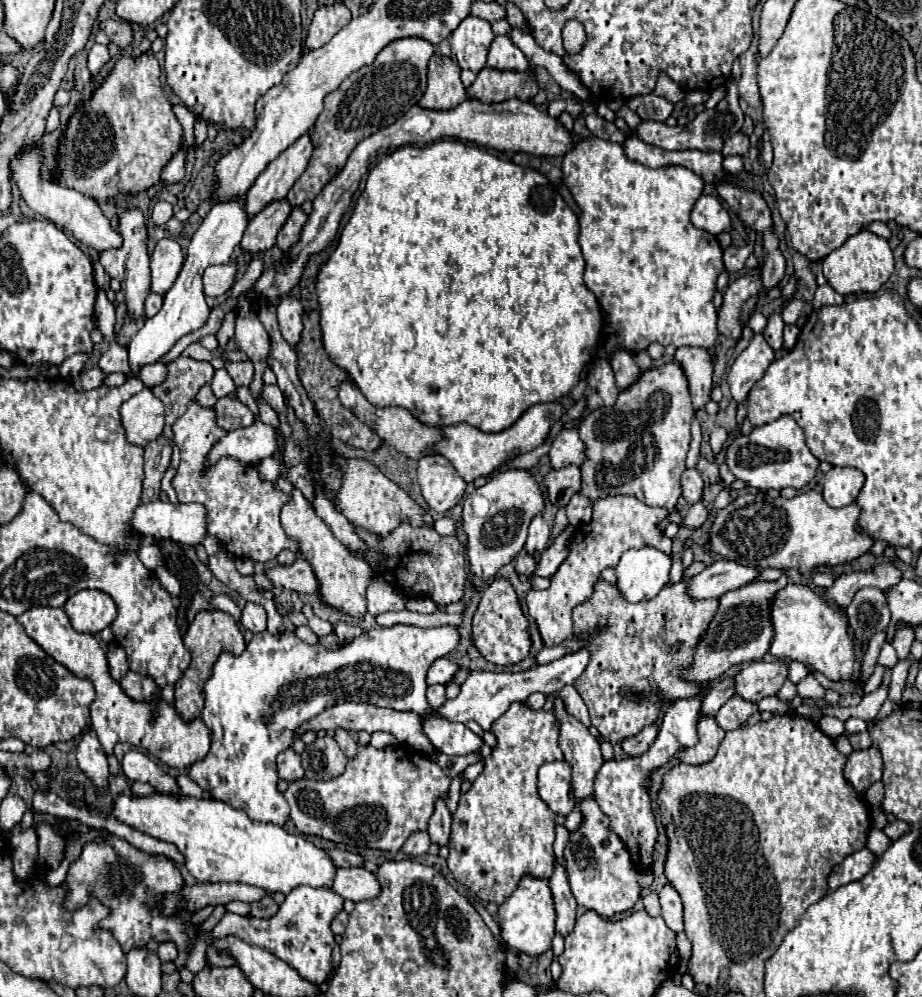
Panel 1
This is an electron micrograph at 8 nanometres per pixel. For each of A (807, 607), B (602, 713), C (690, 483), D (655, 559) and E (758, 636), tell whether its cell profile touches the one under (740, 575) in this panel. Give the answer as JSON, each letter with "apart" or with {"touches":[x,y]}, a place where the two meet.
{"A":"apart","B":{"touches":[697,597]},"C":"apart","D":"apart","E":{"touches":[737,588]}}

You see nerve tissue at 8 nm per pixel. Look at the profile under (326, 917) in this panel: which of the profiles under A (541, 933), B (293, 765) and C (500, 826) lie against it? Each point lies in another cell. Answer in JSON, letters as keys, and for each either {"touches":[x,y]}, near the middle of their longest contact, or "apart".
{"A":"apart","B":"apart","C":"apart"}

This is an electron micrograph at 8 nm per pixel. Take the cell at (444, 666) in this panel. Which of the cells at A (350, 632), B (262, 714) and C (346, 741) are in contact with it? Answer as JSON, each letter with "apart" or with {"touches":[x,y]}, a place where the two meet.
{"A":"apart","B":{"touches":[429,667]},"C":"apart"}

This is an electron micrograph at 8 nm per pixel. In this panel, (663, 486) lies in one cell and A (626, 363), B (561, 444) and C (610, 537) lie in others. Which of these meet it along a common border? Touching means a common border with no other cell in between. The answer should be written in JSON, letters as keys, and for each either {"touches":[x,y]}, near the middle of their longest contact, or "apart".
{"A":{"touches":[631,384]},"B":{"touches":[584,444]},"C":{"touches":[635,498]}}

